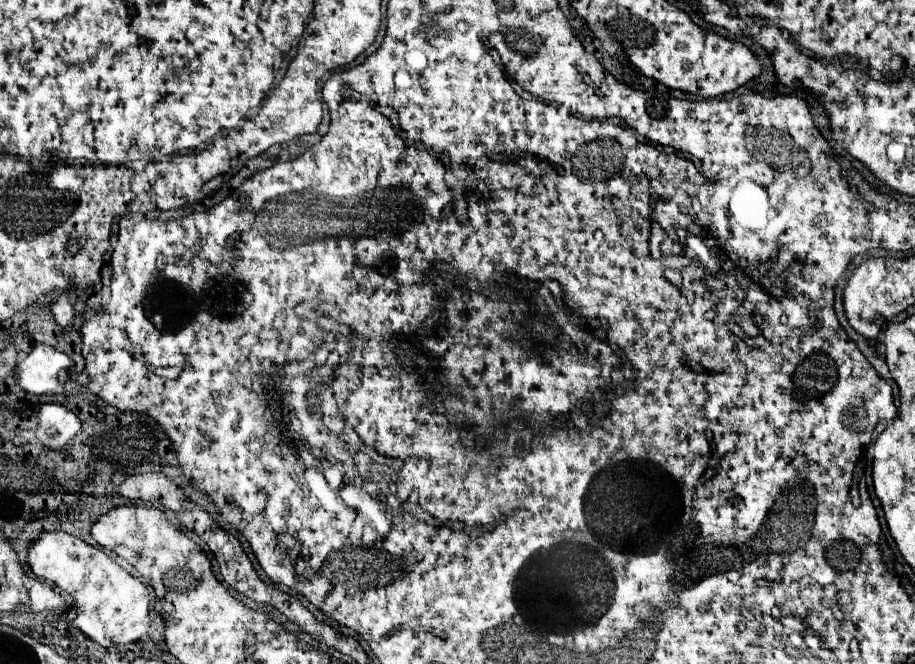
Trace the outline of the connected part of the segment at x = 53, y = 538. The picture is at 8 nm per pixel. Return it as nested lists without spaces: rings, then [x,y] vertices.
[[[43,532],[31,544],[27,562],[37,578],[53,582],[75,598],[77,618],[73,626],[95,644],[109,648],[137,642],[149,634],[149,588],[99,548],[67,532]]]

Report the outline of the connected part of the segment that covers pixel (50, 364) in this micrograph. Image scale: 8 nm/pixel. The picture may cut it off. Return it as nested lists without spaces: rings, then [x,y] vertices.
[[[37,344],[15,368],[15,380],[17,384],[31,392],[31,394],[65,394],[63,384],[59,382],[59,370],[63,368],[71,368],[71,358],[59,350],[55,350],[53,346],[47,344]]]

